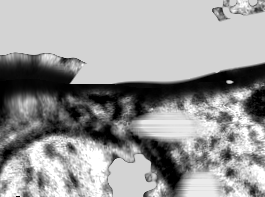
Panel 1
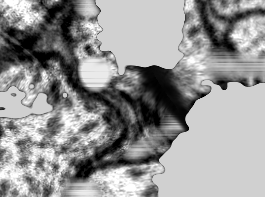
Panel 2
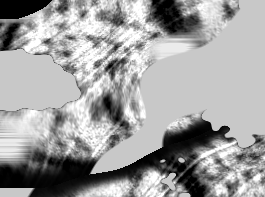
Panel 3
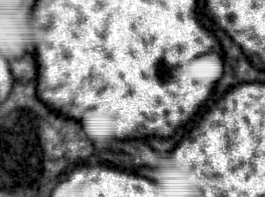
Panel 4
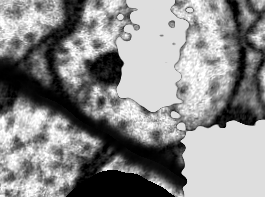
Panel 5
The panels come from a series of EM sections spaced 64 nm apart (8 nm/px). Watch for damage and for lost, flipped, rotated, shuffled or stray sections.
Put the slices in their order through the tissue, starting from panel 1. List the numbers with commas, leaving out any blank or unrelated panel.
1, 2, 3, 4, 5

